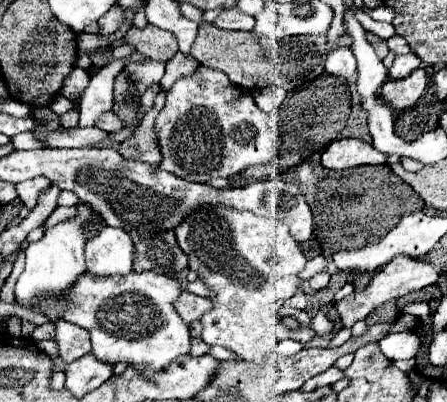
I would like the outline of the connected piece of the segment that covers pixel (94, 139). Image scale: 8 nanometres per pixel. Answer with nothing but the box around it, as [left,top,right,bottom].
[36,127,110,149]

